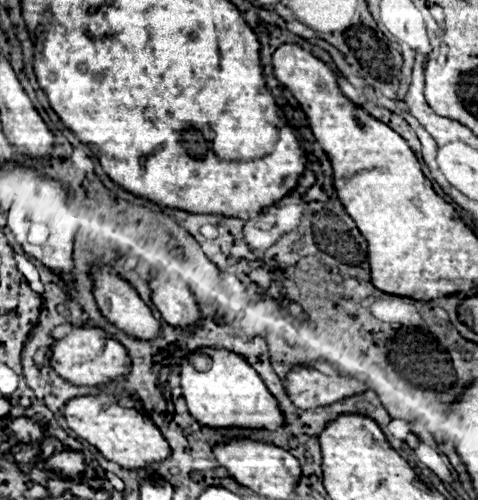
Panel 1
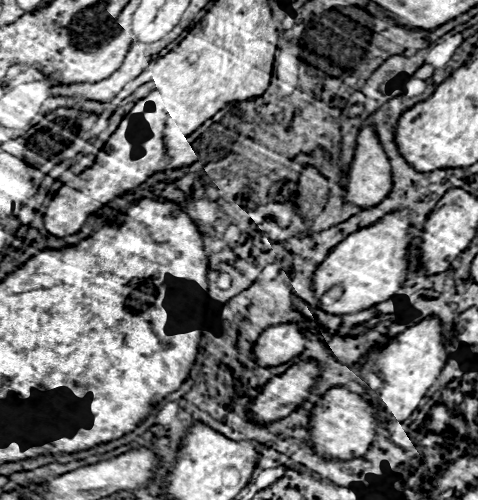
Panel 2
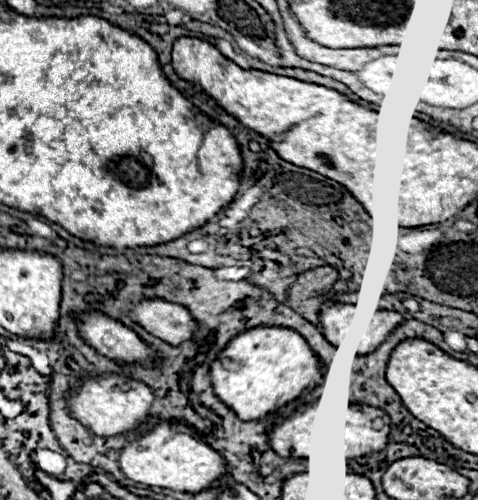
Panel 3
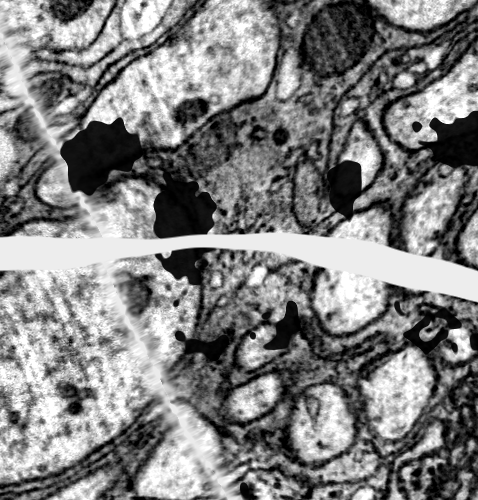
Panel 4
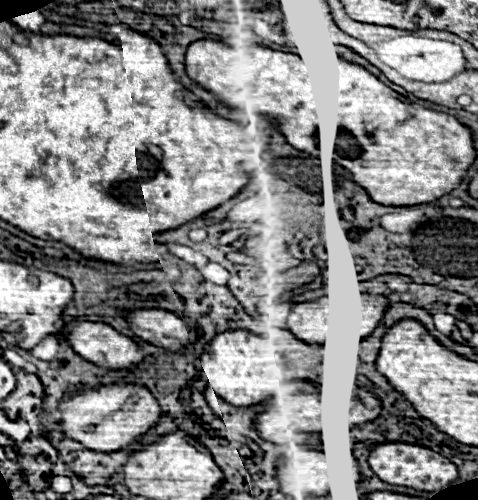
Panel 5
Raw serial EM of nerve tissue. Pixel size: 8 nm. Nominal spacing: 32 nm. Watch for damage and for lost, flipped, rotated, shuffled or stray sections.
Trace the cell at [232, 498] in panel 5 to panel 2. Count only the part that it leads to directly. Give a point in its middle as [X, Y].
[472, 328]

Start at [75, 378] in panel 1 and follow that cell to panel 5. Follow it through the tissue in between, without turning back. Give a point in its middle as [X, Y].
[109, 419]

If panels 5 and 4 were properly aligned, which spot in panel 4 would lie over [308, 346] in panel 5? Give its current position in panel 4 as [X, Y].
[374, 184]

